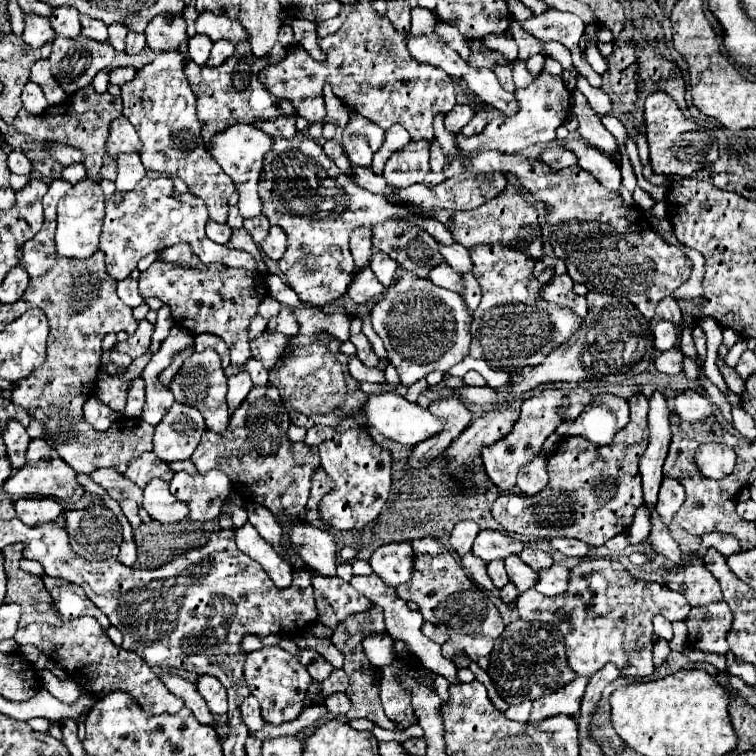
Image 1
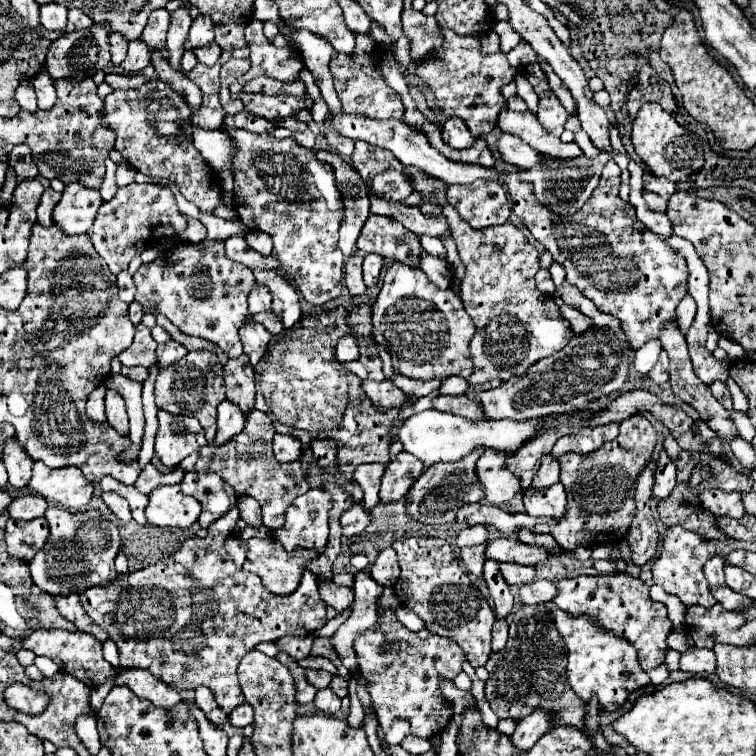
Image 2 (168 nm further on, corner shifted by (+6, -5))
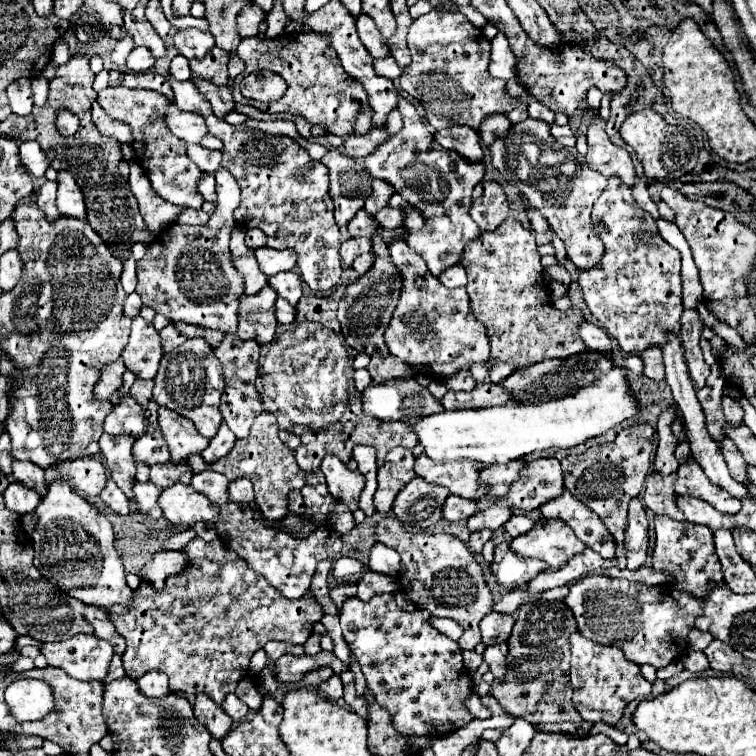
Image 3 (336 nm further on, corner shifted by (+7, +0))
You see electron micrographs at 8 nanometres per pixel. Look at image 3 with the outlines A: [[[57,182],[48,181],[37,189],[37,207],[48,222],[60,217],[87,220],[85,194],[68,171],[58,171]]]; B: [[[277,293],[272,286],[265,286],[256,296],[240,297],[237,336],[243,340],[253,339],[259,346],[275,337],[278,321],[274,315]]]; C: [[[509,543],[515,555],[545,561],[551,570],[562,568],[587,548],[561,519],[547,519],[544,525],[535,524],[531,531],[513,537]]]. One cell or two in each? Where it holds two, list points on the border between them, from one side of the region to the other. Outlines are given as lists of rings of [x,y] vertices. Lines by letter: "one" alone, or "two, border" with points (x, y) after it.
A: two, border (57, 182), (54, 202), (55, 207), (63, 216)
B: one
C: one

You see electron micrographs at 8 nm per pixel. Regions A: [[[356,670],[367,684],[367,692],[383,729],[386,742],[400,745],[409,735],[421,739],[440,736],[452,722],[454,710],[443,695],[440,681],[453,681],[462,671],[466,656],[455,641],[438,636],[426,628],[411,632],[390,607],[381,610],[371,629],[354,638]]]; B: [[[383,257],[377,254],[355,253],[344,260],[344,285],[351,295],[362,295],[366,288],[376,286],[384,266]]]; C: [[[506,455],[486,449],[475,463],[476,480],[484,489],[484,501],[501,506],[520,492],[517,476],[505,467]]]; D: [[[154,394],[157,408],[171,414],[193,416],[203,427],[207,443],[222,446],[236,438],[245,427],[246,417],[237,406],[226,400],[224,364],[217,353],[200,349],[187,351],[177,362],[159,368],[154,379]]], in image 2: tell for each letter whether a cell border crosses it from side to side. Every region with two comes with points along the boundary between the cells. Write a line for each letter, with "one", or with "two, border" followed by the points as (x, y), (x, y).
A: one
B: two, border (364, 255), (361, 262), (361, 273), (366, 287)
C: one
D: two, border (225, 398), (217, 407), (217, 427), (212, 441), (213, 444)

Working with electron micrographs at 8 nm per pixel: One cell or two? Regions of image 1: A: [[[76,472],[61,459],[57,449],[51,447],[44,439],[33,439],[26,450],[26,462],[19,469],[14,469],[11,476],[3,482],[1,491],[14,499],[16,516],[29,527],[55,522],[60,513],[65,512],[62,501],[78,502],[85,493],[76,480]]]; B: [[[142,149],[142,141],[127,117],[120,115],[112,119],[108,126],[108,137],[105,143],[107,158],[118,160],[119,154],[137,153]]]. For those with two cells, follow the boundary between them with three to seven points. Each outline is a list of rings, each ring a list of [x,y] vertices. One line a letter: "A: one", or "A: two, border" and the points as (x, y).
A: two, border (14, 499), (16, 497), (41, 496), (55, 497), (59, 500)
B: one

